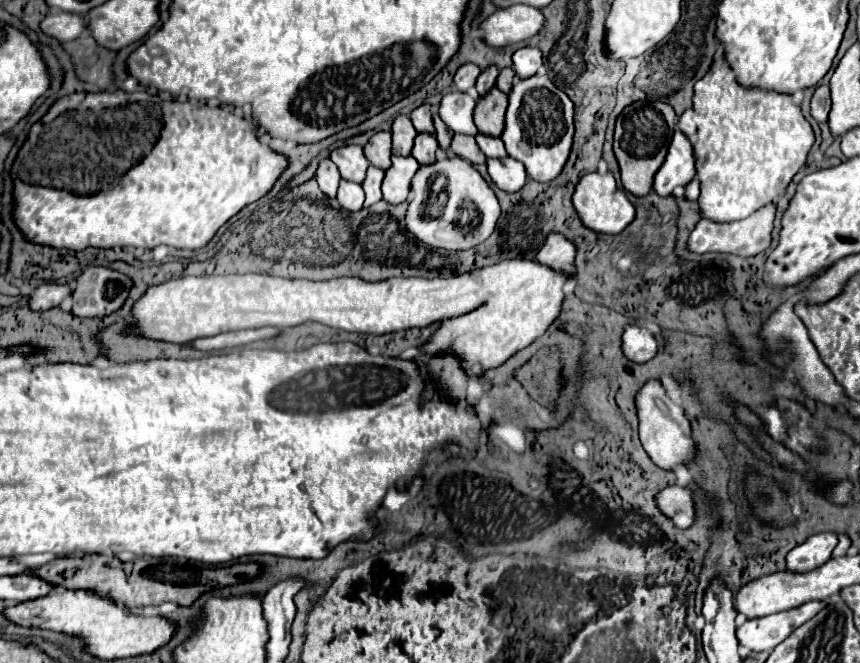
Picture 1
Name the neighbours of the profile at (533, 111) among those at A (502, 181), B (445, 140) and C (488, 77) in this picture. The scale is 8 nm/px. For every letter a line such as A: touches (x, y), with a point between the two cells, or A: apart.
A: touches (521, 163)
B: apart
C: apart

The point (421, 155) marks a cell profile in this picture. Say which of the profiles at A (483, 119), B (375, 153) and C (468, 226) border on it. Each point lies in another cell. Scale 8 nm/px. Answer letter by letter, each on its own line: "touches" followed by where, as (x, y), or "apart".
A: apart
B: apart
C: touches (430, 163)

